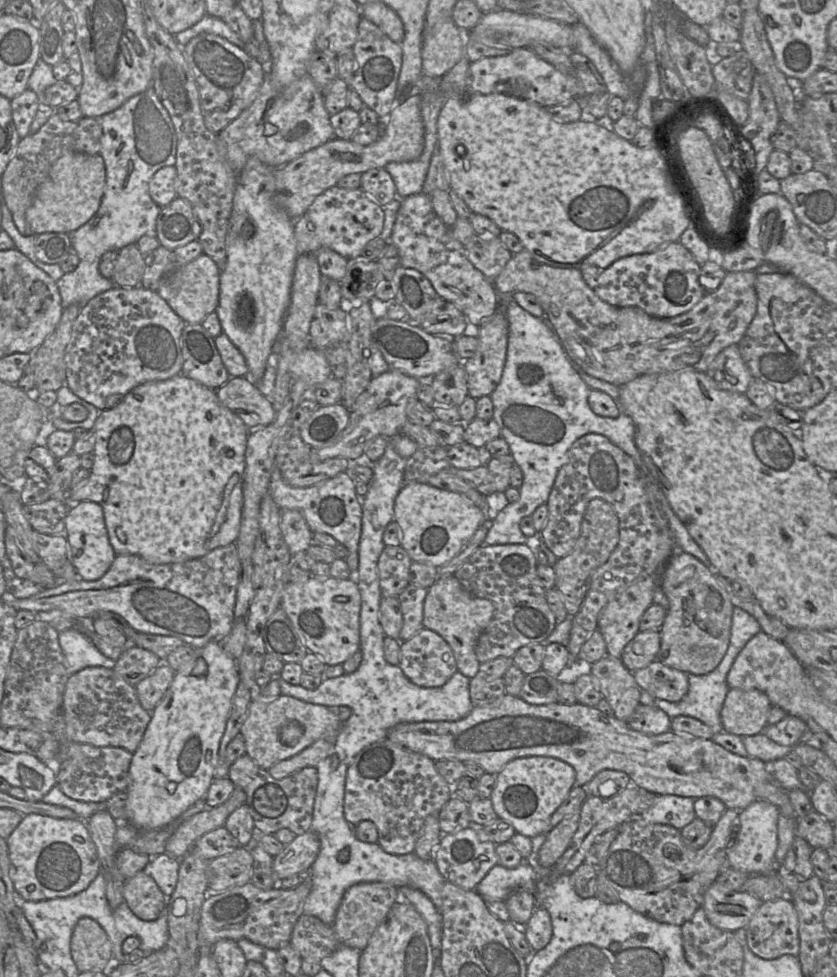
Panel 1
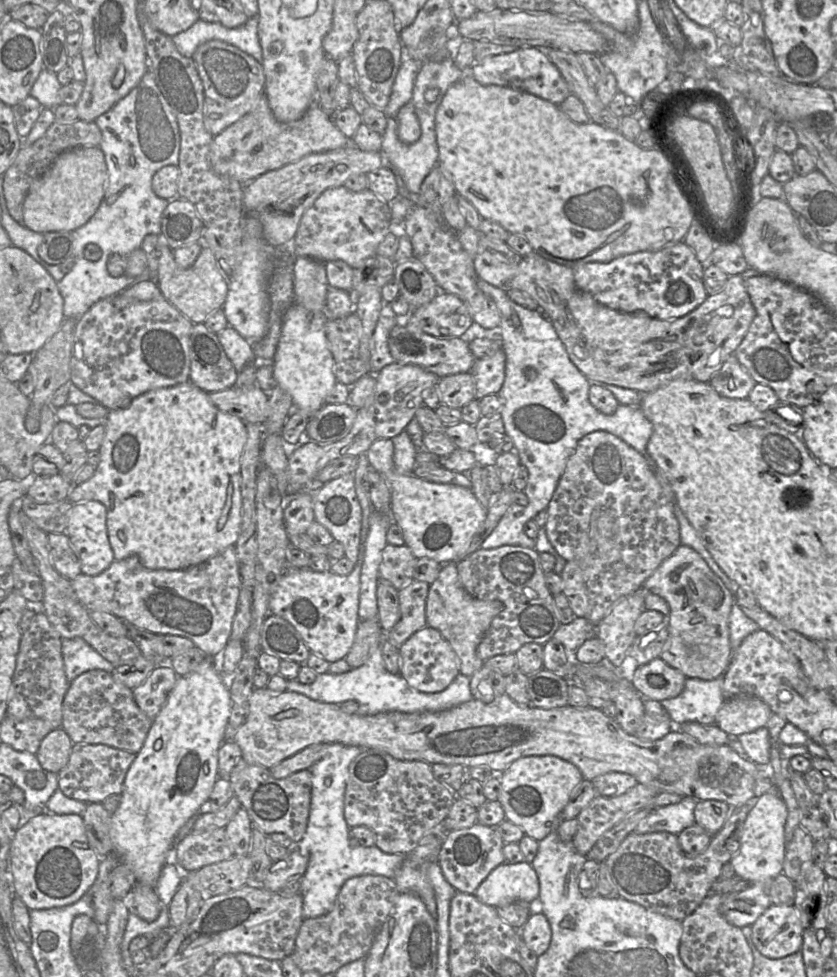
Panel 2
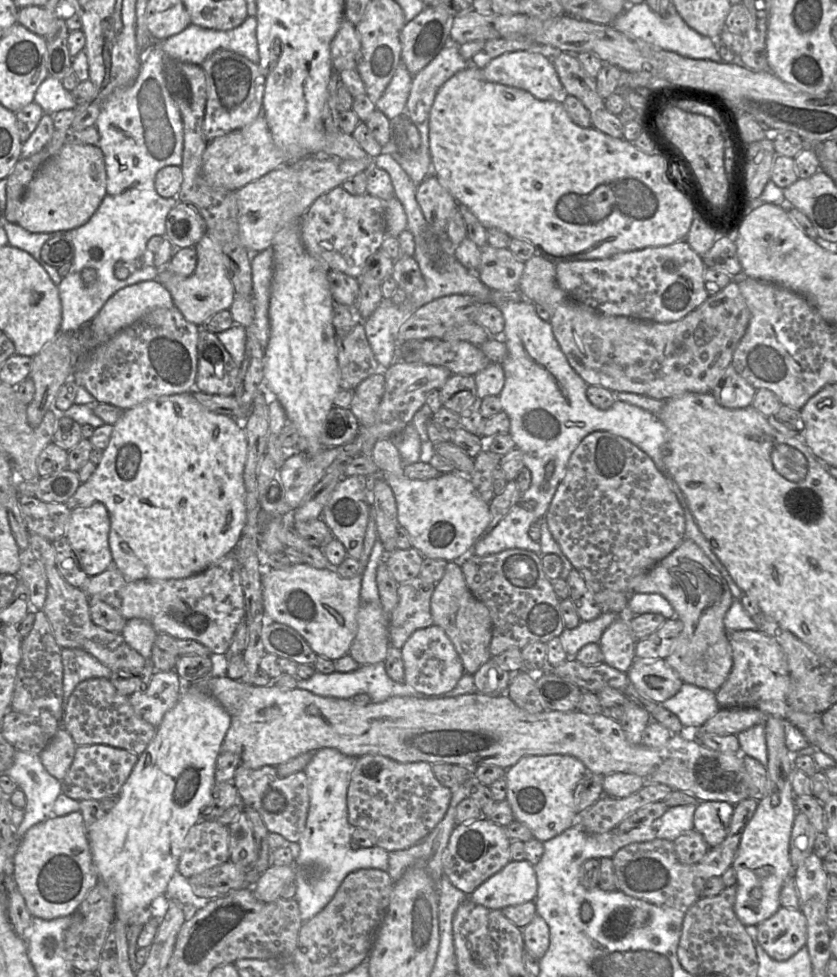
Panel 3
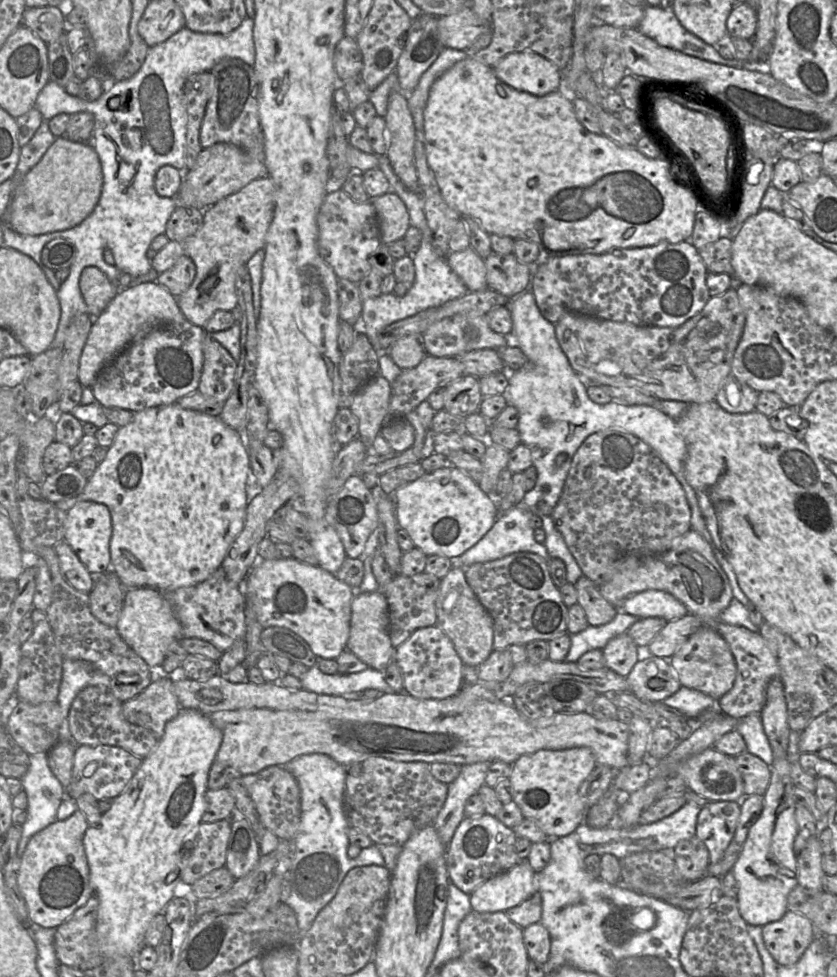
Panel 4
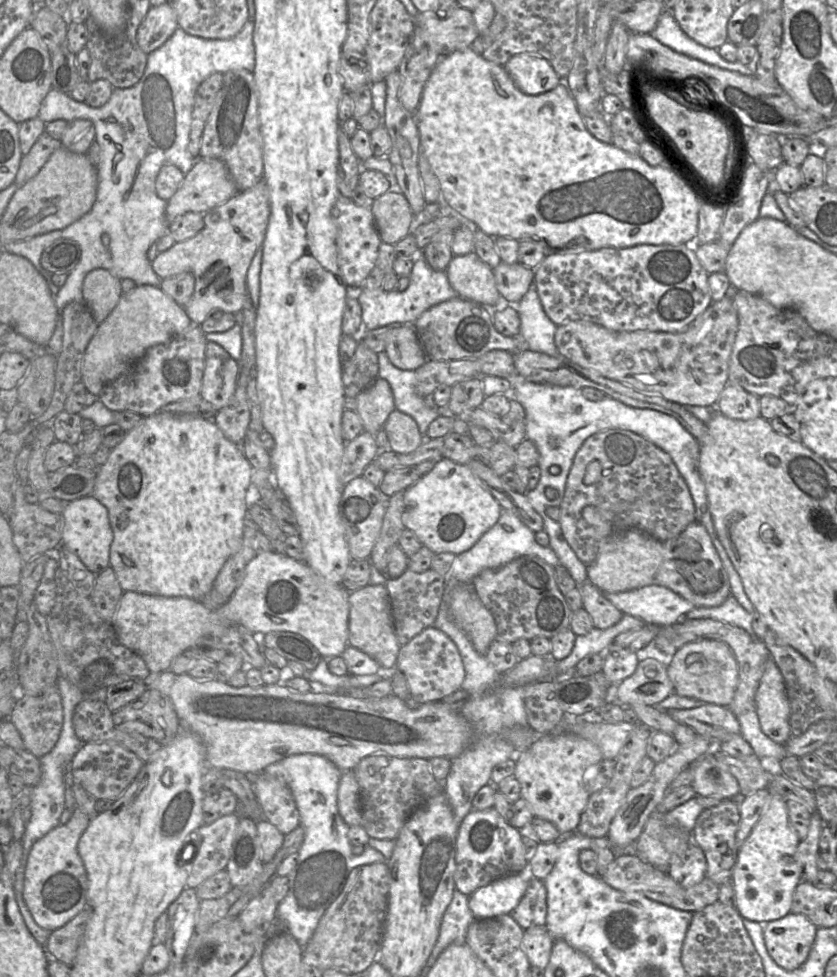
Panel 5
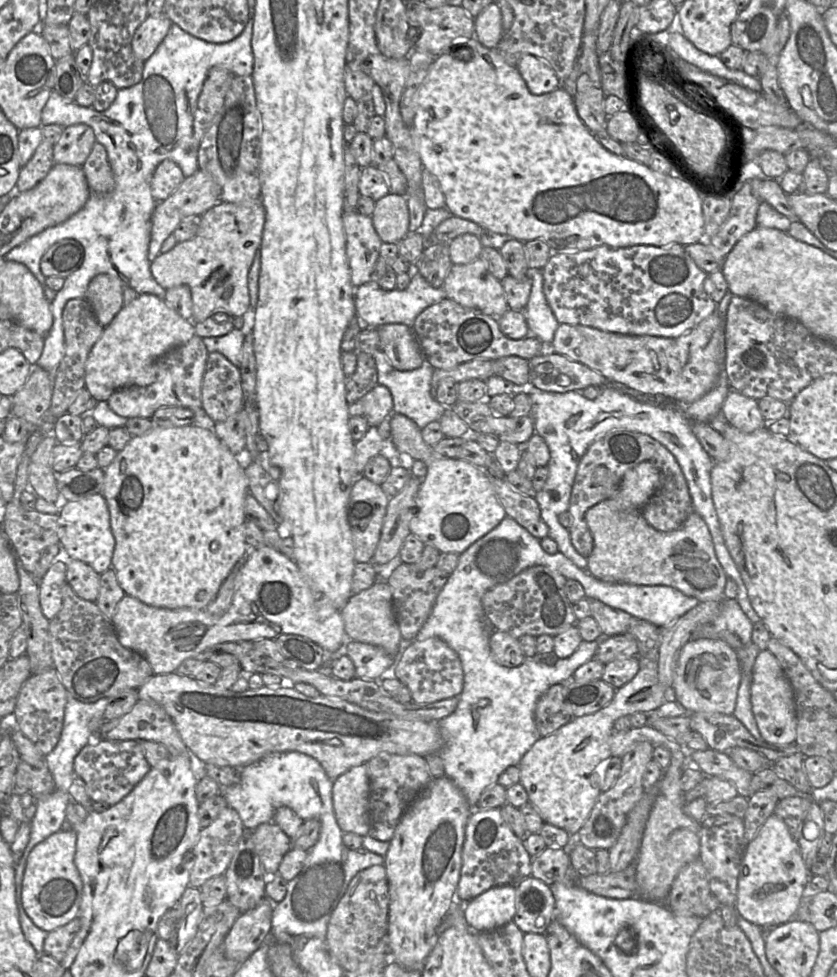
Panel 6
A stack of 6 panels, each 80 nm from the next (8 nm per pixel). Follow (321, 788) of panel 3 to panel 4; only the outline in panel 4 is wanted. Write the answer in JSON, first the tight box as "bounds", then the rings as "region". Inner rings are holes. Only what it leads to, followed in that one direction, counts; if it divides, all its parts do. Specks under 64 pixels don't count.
{"bounds":[283,753,385,937],"region":[[[310,753],[310,754],[304,754],[297,756],[287,762],[285,764],[286,769],[294,776],[296,779],[296,782],[299,787],[300,791],[300,822],[298,830],[295,834],[295,837],[293,838],[293,861],[291,864],[290,869],[287,871],[287,873],[283,876],[285,880],[287,880],[290,883],[291,886],[291,893],[287,901],[285,902],[288,906],[290,906],[297,918],[298,923],[298,929],[300,931],[300,937],[302,934],[305,934],[311,927],[312,923],[314,922],[316,916],[318,913],[333,899],[333,897],[336,895],[337,890],[342,883],[343,879],[347,875],[347,873],[354,867],[359,866],[368,866],[368,865],[378,865],[378,866],[384,866],[385,861],[384,858],[381,855],[381,852],[379,851],[378,847],[376,845],[371,845],[367,848],[363,848],[357,858],[350,858],[347,854],[348,847],[350,845],[349,842],[349,829],[350,824],[348,822],[345,806],[344,806],[344,789],[345,789],[345,779],[346,779],[346,768],[343,765],[339,764],[335,760],[333,760],[331,757],[329,757],[326,754],[322,753]]]}

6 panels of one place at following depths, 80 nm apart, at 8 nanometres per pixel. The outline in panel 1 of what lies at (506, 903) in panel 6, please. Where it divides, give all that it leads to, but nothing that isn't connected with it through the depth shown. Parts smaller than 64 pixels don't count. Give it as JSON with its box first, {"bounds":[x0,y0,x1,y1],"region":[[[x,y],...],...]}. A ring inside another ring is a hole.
{"bounds":[475,862,538,901],"region":[[[526,862],[515,868],[506,868],[496,864],[478,883],[475,891],[486,900],[505,901],[517,889],[535,891],[538,876]]]}

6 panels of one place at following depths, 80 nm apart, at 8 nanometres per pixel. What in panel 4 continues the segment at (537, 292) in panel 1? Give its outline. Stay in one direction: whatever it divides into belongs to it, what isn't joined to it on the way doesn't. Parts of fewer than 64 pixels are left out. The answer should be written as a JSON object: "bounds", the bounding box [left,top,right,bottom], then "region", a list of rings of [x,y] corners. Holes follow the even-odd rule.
{"bounds":[555,288,745,404],"region":[[[729,288],[719,296],[710,297],[698,314],[678,327],[637,326],[567,313],[555,324],[555,335],[571,367],[587,384],[632,387],[658,400],[702,404],[715,400],[721,383],[731,373],[744,325],[745,312],[737,291]]]}

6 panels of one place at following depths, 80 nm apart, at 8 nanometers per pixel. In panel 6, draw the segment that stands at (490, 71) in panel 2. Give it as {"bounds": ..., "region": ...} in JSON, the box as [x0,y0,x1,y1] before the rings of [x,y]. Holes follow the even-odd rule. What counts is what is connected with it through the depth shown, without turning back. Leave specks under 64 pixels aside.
{"bounds":[516,55,561,95],"region":[[[524,55],[516,65],[528,90],[534,95],[549,93],[561,86],[561,80],[548,61],[534,55]]]}

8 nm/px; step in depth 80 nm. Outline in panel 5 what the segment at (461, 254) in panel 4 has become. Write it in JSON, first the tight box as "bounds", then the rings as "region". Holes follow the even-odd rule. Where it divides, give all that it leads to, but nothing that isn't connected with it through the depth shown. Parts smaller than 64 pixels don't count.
{"bounds":[446,251,504,309],"region":[[[474,251],[462,256],[453,255],[446,273],[458,297],[490,309],[504,304],[492,269]]]}

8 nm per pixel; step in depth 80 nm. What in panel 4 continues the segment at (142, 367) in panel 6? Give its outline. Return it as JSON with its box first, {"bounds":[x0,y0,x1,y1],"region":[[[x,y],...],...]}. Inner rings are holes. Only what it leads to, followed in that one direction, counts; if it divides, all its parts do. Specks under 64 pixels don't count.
{"bounds":[78,282,187,387],"region":[[[145,282],[120,290],[93,325],[80,358],[78,381],[92,387],[99,373],[131,343],[150,330],[172,323],[187,321],[176,298],[158,282]]]}

